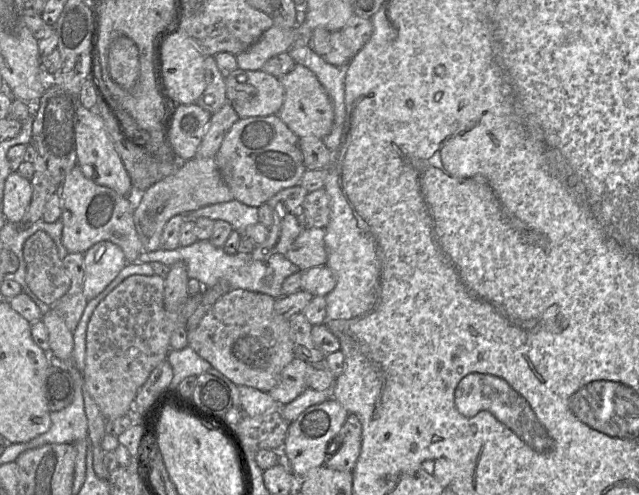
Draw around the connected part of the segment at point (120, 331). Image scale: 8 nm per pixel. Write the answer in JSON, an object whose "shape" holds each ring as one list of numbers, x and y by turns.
{"shape":[[132,275,115,287,94,309,86,331,86,355,83,377,86,388,105,420,113,420,132,413,133,401,151,372,167,359,171,350,170,338,178,327,186,327,187,320,201,303,201,293,189,296,175,312,164,308,164,281,158,275]]}

